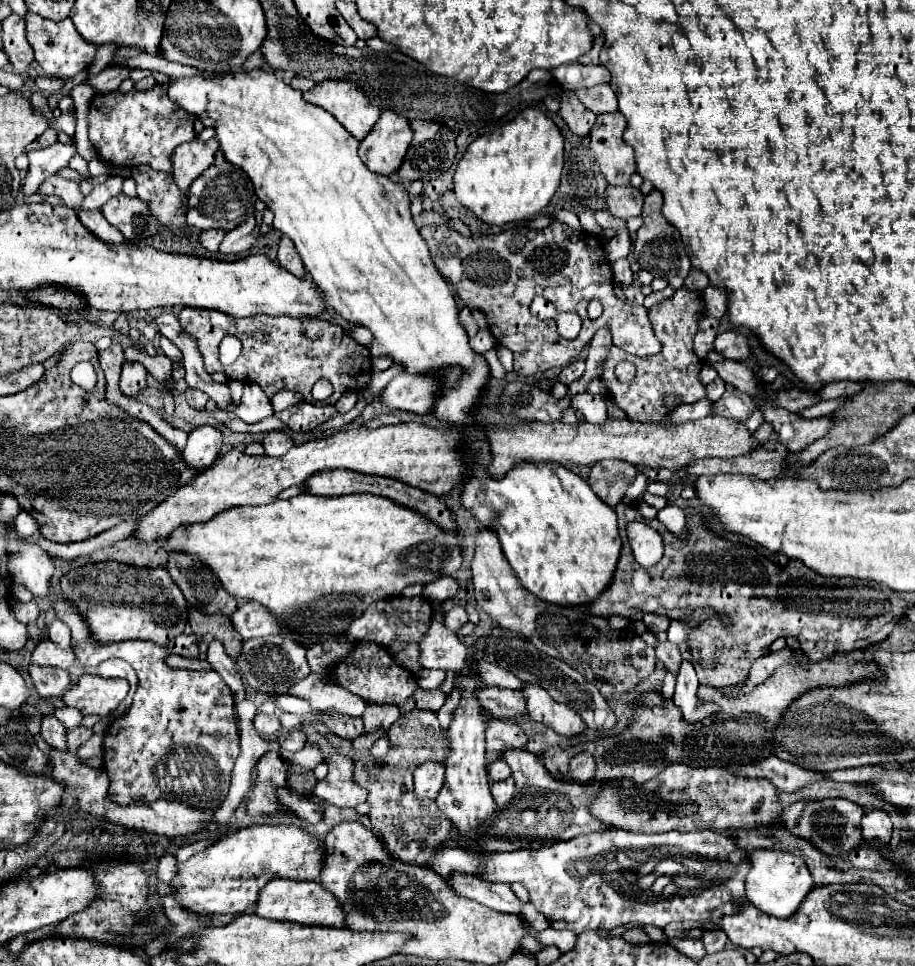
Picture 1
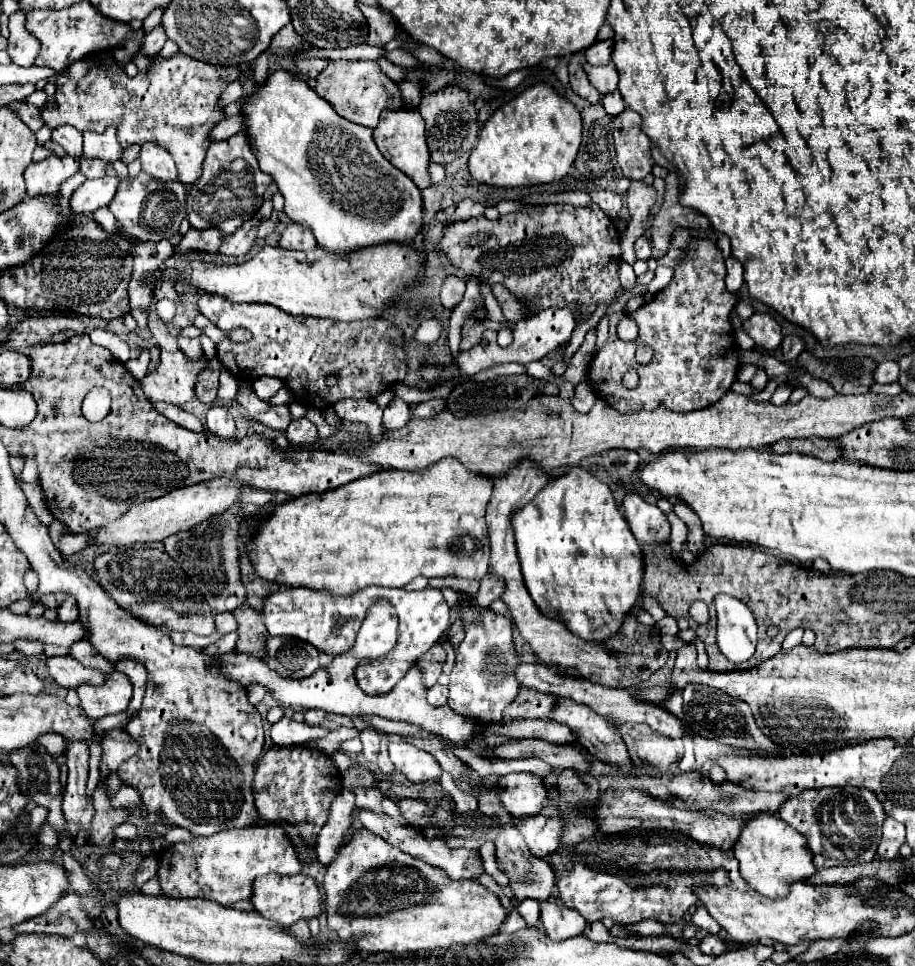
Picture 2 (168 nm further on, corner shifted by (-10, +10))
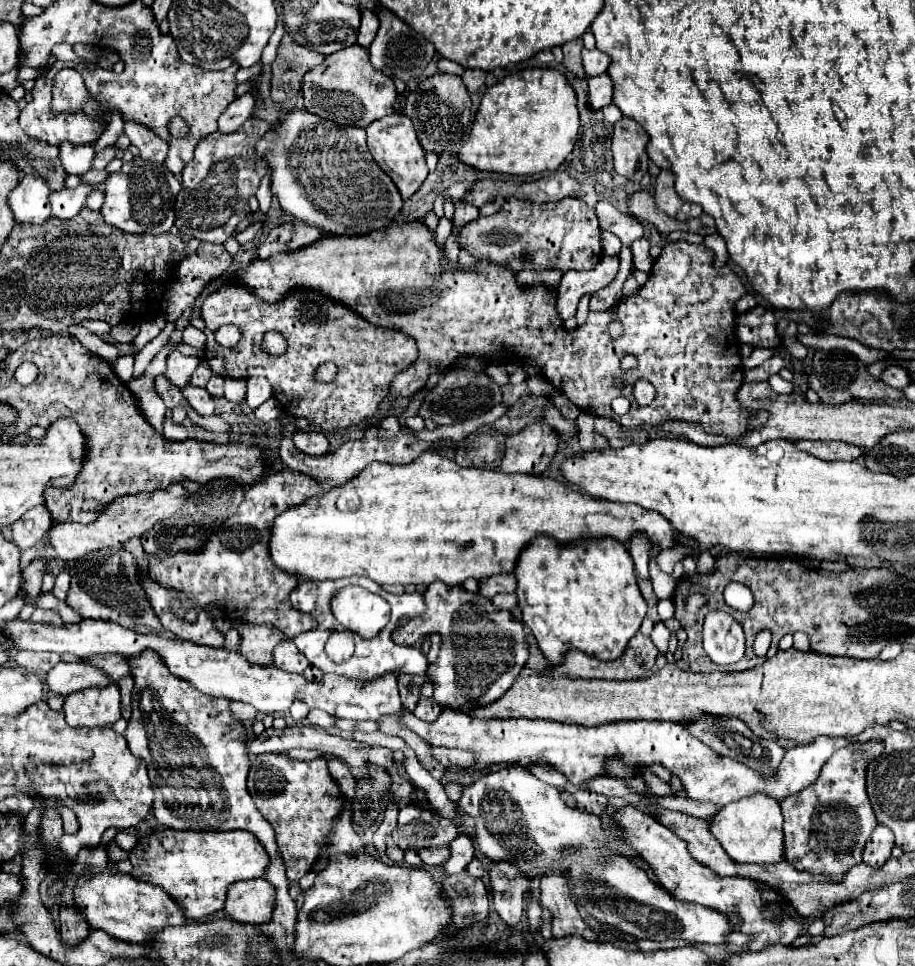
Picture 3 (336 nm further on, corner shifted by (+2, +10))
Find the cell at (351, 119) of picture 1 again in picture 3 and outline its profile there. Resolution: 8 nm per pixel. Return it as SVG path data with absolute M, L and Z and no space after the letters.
M350 45L338 53L328 55L320 65L304 75L302 97L304 107L310 113L322 119L330 119L338 125L354 125L364 129L372 121L392 115L396 111L394 103L398 93L394 81L370 65L368 49L360 45Z

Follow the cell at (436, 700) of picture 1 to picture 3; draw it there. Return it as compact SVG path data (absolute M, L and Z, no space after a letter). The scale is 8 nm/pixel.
M428 697L428 699L420 699L418 701L418 705L416 705L416 709L414 709L414 715L418 717L418 719L422 719L422 721L436 721L438 719L438 715L440 715L440 707L438 707L438 703L432 699L432 697Z

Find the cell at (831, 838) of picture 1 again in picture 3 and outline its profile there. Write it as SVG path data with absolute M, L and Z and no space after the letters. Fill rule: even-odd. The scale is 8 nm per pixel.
M872 739L836 751L810 787L780 803L784 815L784 859L798 871L826 875L832 883L840 883L850 867L862 863L862 849L878 825L866 795L866 769L870 761L882 755L882 749L884 741ZM824 851L825 861L818 861L818 853Z

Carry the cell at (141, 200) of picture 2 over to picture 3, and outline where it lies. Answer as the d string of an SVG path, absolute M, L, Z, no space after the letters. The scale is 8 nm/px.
M136 157L130 163L124 163L120 171L112 173L104 183L106 201L100 209L104 221L126 233L148 233L160 235L170 231L174 225L174 201L182 189L178 177L154 161L144 161Z

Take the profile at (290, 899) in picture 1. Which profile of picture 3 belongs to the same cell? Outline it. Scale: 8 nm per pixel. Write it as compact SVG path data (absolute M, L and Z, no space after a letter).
M248 879L230 885L224 911L240 923L260 925L270 921L274 909L274 887L264 879Z

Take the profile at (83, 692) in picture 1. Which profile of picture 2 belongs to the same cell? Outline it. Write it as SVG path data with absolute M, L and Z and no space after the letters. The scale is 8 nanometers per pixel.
M112 671L104 685L80 685L76 693L86 717L100 719L110 713L126 711L132 697L132 683L124 673Z

